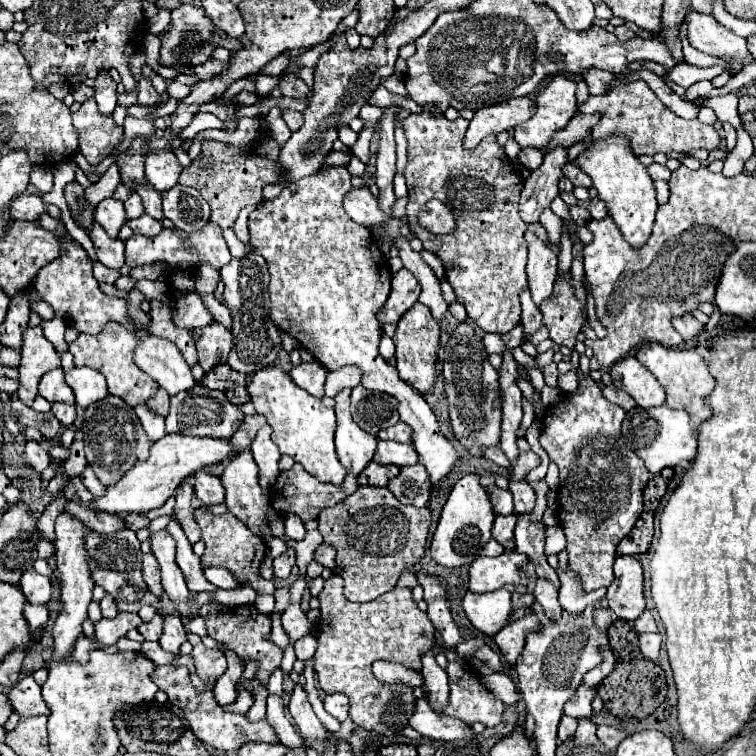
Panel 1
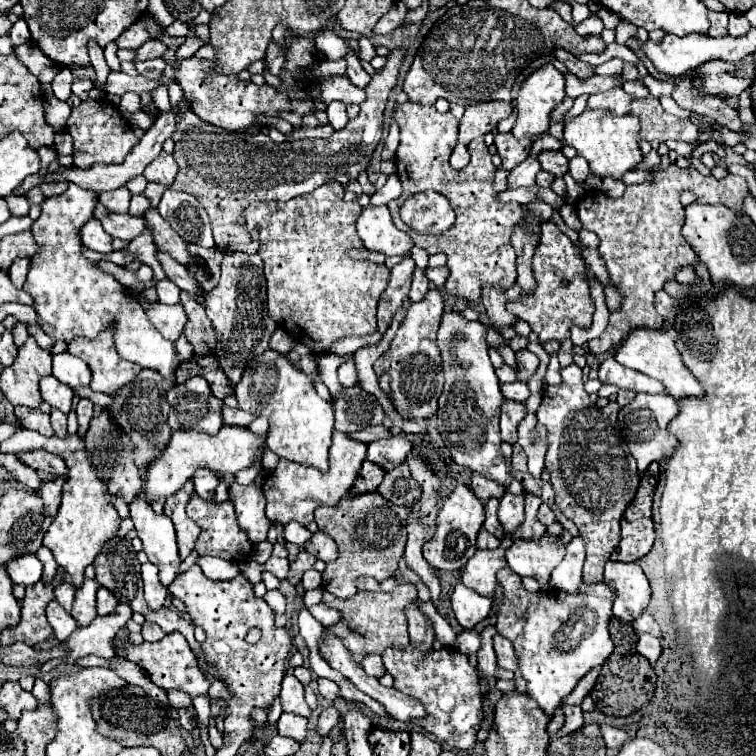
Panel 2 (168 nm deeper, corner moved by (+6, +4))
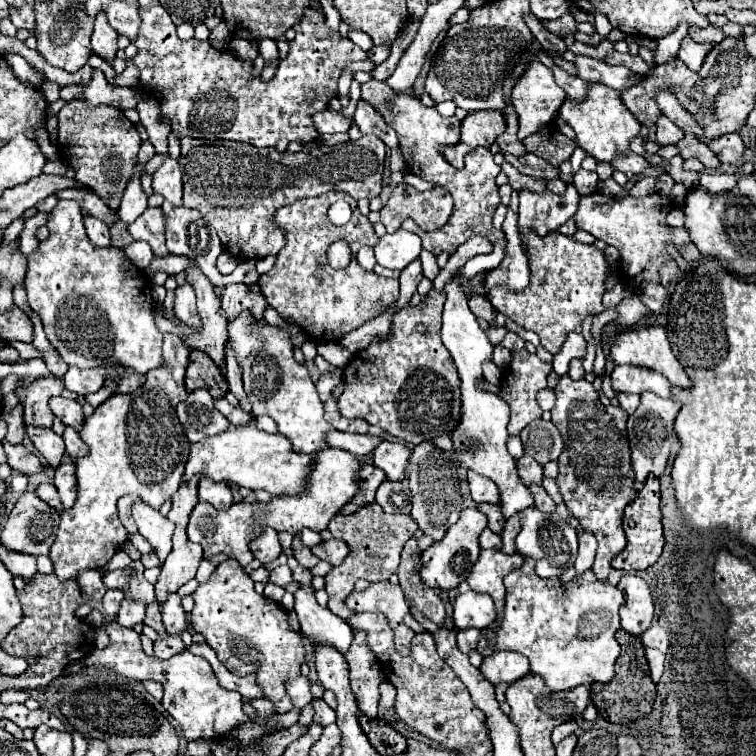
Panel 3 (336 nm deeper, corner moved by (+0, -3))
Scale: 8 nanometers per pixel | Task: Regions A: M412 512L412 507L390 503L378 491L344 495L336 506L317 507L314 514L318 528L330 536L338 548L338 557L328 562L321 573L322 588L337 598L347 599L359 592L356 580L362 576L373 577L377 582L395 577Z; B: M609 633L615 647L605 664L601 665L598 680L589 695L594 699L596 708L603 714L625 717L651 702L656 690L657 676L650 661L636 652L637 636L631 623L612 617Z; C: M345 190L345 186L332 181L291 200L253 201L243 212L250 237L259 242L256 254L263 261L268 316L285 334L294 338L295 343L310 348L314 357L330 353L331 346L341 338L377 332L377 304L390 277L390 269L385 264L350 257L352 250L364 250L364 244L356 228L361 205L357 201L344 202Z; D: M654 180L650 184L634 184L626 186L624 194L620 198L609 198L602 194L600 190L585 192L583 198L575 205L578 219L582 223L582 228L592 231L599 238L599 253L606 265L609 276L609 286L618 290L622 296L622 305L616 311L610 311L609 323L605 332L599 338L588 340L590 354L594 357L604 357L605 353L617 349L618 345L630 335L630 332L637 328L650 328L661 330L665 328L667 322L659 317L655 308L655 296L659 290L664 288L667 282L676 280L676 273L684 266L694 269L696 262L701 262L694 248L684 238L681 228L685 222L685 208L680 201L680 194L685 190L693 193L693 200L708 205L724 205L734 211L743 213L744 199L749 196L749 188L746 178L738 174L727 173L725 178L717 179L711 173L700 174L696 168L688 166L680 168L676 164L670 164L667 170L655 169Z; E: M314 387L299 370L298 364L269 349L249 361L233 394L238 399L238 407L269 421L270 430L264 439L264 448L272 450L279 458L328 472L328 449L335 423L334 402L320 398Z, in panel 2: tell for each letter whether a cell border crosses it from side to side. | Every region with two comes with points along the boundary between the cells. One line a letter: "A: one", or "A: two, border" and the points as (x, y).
A: one
B: one
C: one
D: one
E: one

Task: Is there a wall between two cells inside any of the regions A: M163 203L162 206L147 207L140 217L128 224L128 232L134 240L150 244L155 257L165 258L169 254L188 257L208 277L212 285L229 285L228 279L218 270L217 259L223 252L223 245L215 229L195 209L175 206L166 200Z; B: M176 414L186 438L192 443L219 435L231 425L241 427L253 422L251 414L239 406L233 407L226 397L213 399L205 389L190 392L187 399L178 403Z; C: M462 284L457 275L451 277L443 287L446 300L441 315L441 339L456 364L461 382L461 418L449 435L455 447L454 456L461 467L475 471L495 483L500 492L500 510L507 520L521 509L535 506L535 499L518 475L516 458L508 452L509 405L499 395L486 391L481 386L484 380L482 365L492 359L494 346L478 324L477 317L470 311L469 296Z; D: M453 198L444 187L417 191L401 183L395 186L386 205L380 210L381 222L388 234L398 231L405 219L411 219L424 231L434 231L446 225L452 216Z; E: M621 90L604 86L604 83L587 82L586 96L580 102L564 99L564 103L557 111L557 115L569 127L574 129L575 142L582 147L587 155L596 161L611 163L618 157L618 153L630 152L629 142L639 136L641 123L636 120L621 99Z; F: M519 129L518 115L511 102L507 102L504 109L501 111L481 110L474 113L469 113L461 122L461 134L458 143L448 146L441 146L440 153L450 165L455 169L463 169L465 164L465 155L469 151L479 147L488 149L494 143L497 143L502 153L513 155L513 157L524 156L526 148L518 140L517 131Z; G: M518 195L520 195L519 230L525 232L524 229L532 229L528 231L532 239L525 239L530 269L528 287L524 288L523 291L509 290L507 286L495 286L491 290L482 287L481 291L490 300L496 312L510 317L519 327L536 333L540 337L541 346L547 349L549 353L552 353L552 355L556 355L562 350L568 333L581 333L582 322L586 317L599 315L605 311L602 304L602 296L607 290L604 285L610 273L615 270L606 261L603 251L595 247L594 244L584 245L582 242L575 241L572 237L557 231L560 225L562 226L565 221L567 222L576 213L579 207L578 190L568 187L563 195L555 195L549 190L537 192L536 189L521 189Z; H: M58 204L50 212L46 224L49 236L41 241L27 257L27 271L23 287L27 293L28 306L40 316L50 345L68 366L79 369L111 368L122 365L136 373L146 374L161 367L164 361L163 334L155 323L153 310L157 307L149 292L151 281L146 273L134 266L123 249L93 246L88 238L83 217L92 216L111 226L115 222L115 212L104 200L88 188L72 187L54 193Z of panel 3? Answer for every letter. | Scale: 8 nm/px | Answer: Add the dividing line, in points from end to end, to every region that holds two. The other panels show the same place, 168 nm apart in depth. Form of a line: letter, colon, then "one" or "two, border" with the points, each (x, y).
A: two, border (161, 206), (164, 215), (165, 244), (170, 253)
B: two, border (215, 400), (215, 408), (231, 424)
C: one
D: one
E: one
F: two, border (500, 111), (505, 120), (505, 128), (495, 139), (495, 142)
G: two, border (556, 231), (552, 230), (542, 237), (537, 233), (530, 233)
H: two, border (58, 200), (75, 200), (83, 216)

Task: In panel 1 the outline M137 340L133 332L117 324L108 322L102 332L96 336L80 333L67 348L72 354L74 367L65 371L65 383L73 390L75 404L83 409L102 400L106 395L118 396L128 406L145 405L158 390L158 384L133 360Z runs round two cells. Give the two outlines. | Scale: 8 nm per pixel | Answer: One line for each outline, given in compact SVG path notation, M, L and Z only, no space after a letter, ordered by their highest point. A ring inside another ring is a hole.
M108 322L102 332L96 336L80 333L67 351L72 354L77 367L95 368L102 373L107 382L108 395L118 396L128 406L134 407L145 405L159 388L157 382L134 363L133 353L136 343L133 332L129 332L117 322Z
M74 365L65 371L65 383L73 390L75 404L83 409L108 395L107 382L95 368Z

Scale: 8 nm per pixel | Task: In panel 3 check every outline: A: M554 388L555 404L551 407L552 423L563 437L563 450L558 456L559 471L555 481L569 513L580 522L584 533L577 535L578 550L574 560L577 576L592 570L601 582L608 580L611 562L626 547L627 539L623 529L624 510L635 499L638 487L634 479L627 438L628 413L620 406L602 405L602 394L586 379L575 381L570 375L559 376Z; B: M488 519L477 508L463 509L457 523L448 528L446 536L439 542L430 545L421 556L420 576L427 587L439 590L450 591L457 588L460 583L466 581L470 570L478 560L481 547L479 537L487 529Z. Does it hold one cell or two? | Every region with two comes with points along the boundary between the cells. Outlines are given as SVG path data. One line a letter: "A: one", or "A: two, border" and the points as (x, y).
A: two, border (584, 531), (591, 532), (597, 542), (591, 569)
B: one

